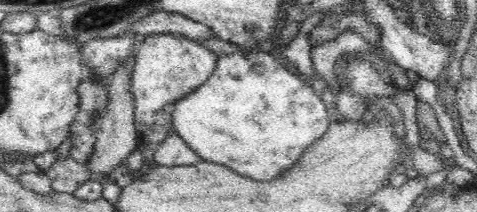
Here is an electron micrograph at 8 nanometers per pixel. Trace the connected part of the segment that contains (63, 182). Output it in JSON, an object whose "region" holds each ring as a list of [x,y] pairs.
{"region":[[[70,154],[67,158],[55,161],[45,173],[51,179],[53,190],[69,193],[74,193],[88,181],[91,174],[84,163],[77,162]]]}

